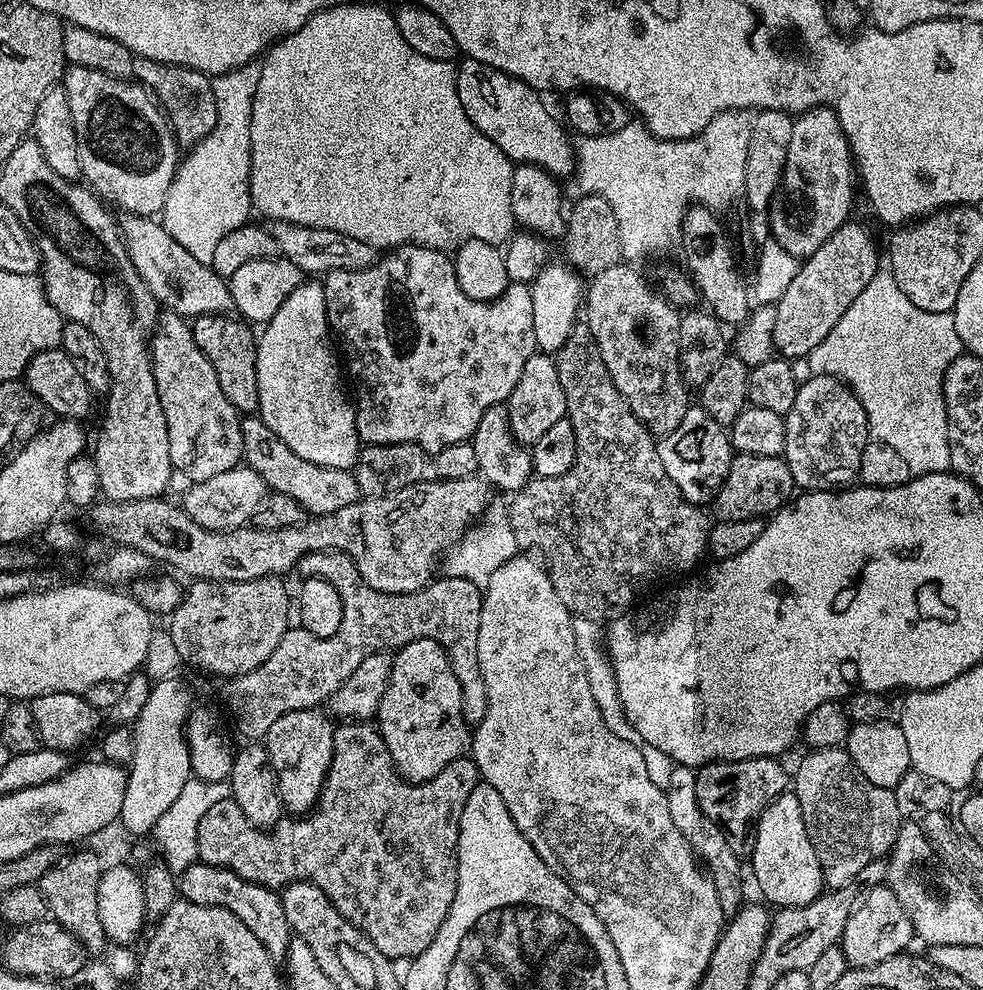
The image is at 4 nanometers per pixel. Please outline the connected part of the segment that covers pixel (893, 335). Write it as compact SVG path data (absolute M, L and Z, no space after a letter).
M881 270L807 358L813 374L833 376L852 387L866 410L869 437L891 446L910 466L913 476L925 476L952 467L944 375L950 362L963 352L952 313L918 310L902 294L896 275Z

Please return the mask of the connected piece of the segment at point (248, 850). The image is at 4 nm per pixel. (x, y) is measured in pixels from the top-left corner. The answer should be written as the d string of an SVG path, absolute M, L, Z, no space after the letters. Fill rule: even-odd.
M344 722L334 731L334 746L332 747L332 761L330 768L324 779L324 785L320 791L320 799L316 801L316 807L307 814L297 815L295 818L282 818L276 823L276 827L269 830L267 828L256 828L246 814L238 807L238 802L226 799L222 802L214 802L210 810L206 810L202 822L198 822L198 860L201 864L218 866L246 878L246 882L254 882L258 886L266 886L273 890L283 890L289 884L295 884L298 880L306 880L308 883L318 886L330 898L330 902L337 910L352 924L363 930L374 942L378 950L393 962L411 961L413 958L421 956L434 942L434 934L446 922L446 914L450 914L450 906L454 902L454 894L458 886L458 858L456 857L456 847L458 846L458 830L460 829L460 815L466 806L466 798L470 798L470 790L481 783L480 772L476 769L476 763L470 758L461 758L450 762L443 768L433 780L424 780L420 784L414 784L411 780L405 780L392 764L392 755L386 746L386 742L380 737L379 727L372 722Z

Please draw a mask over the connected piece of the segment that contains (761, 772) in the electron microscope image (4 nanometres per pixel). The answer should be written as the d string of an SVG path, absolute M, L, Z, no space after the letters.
M771 756L749 760L721 760L715 764L703 765L696 772L698 805L724 829L729 846L737 854L749 851L754 825L765 806L789 787L789 769L787 772L780 763L779 759Z

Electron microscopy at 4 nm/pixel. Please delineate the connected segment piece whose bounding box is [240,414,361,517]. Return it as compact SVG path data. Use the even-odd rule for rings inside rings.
M245 415L240 421L240 429L243 463L254 469L271 491L290 494L290 498L302 505L309 517L334 514L334 510L343 510L361 499L358 482L349 469L318 466L314 462L306 462L306 458L298 458L298 454L294 454L290 446L286 446L286 442L282 442L282 438L270 430L270 426L261 422L259 415Z

